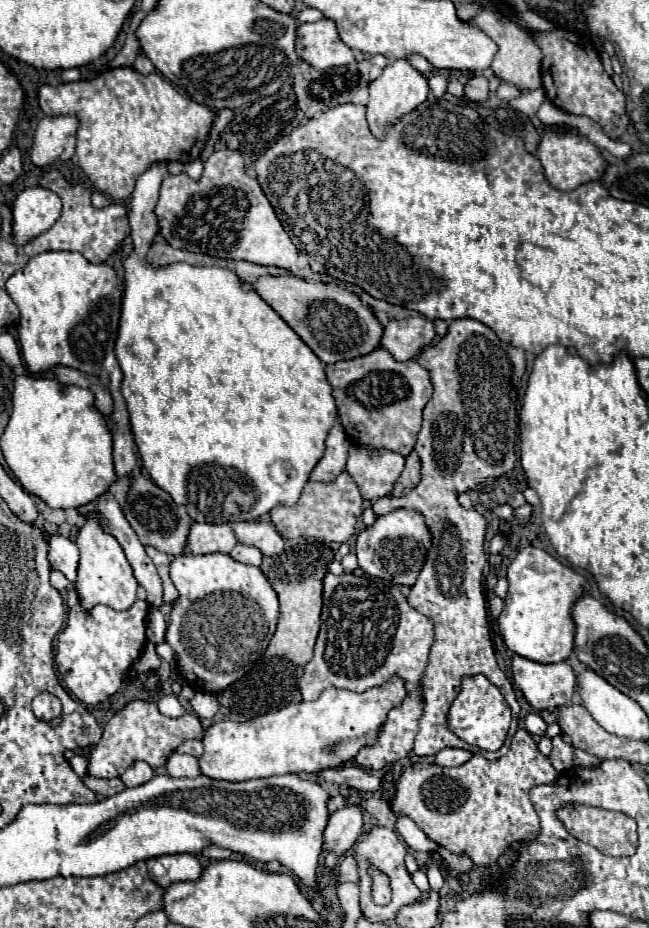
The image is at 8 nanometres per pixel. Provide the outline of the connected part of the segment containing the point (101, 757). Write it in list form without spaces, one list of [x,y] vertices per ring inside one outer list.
[[[131,701],[121,711],[117,711],[105,725],[101,741],[93,751],[85,753],[89,759],[89,775],[93,777],[119,777],[123,771],[135,761],[145,761],[153,769],[163,767],[169,755],[187,739],[201,739],[205,735],[199,717],[193,713],[185,713],[179,719],[165,717],[159,713],[157,703],[153,701]]]

